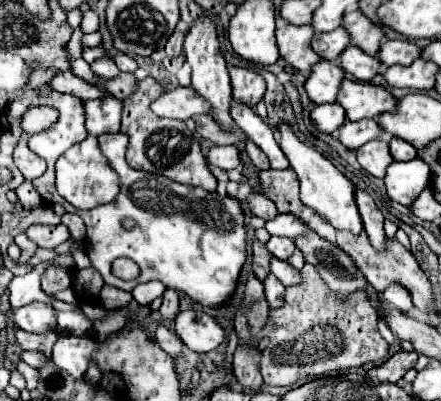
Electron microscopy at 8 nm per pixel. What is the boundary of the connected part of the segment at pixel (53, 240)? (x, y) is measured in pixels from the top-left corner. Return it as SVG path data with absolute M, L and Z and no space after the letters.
M35 224L27 230L27 236L41 248L57 248L61 242L71 238L69 228L65 224L57 224L57 226Z

